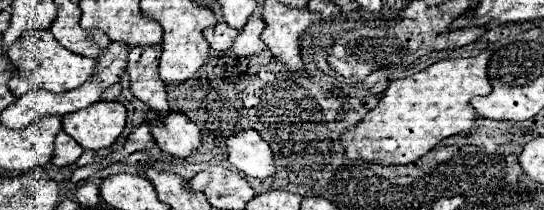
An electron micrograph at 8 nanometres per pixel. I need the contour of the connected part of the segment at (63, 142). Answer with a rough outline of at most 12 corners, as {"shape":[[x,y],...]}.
{"shape":[[64,130],[56,134],[52,164],[68,166],[84,152]]}

